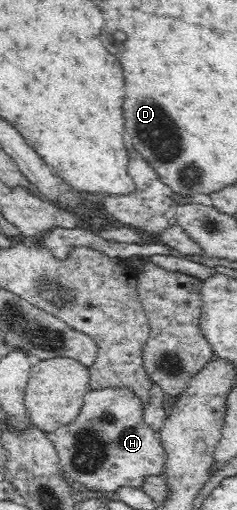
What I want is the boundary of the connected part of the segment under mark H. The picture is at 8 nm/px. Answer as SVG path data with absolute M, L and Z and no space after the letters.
M101 387L91 389L85 394L79 415L69 425L65 424L49 438L59 457L59 464L71 484L85 486L89 491L116 493L123 487L129 486L140 489L148 476L161 476L166 472L166 452L161 444L158 433L145 423L144 404L131 388Z

